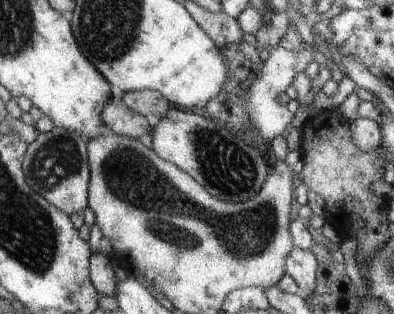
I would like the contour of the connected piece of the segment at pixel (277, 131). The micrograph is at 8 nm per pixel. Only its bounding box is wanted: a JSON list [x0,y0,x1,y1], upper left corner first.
[246,41,316,143]

